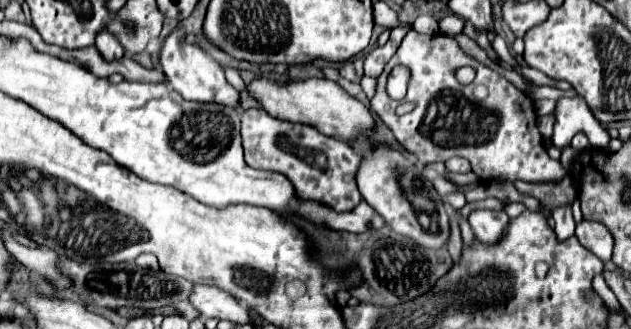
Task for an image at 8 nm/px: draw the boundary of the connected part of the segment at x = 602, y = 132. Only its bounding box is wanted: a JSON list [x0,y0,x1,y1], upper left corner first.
[552,99,610,149]

